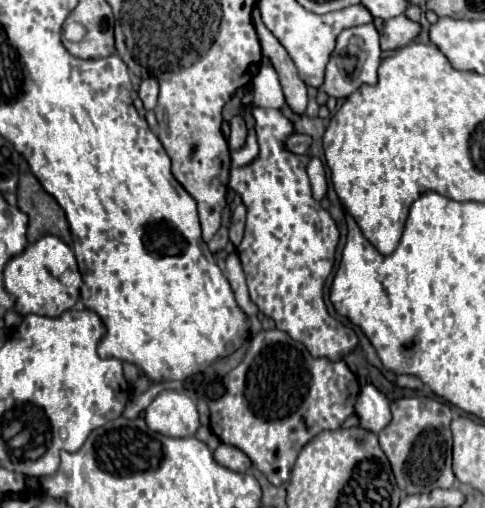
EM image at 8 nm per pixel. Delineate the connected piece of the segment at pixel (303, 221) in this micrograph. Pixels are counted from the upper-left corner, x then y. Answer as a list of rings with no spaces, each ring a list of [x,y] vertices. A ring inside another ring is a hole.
[[[256,108],[252,115],[256,120],[256,136],[260,154],[254,162],[250,162],[244,168],[232,168],[230,172],[230,188],[240,194],[248,214],[246,214],[246,232],[236,248],[248,290],[252,302],[260,308],[260,312],[276,322],[276,328],[282,332],[288,332],[294,340],[302,342],[308,352],[316,358],[328,358],[332,362],[342,360],[350,352],[358,348],[358,336],[354,330],[340,324],[336,318],[328,314],[328,308],[324,304],[324,282],[330,276],[334,268],[334,254],[338,248],[340,232],[336,228],[336,222],[332,216],[312,198],[310,180],[306,174],[306,166],[310,162],[310,156],[292,154],[286,150],[286,140],[294,132],[294,124],[276,109]]]

